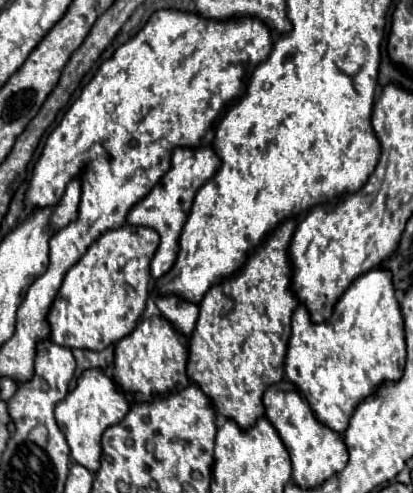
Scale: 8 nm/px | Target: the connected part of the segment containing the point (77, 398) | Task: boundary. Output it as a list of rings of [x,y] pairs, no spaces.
[[[89,368],[77,378],[77,386],[57,404],[55,408],[55,418],[65,434],[69,448],[71,448],[71,458],[95,472],[101,462],[101,430],[105,426],[111,426],[113,422],[119,422],[125,418],[125,414],[131,408],[131,400],[127,392],[121,392],[117,382],[107,376],[105,368]]]

